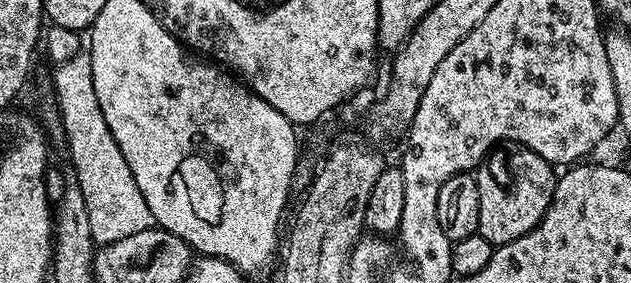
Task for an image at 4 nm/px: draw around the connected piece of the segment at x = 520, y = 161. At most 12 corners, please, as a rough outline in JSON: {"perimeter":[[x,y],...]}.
{"perimeter":[[512,143],[479,161],[478,235],[496,246],[539,225],[557,179]]}

